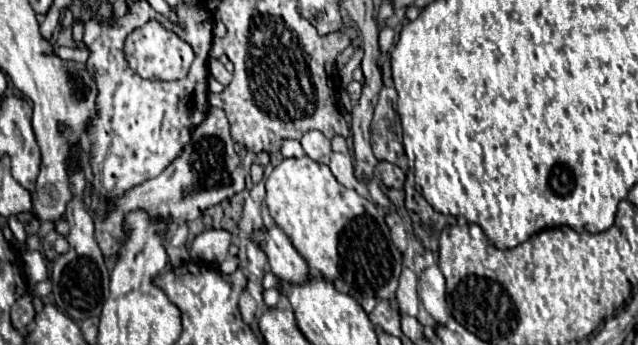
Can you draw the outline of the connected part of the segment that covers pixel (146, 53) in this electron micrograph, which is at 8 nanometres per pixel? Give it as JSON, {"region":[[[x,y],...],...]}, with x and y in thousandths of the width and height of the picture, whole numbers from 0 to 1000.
{"region":[[[232,61],[226,78],[207,90],[197,107],[194,159],[197,159],[197,177],[207,194],[207,206],[213,206],[219,223],[226,223],[226,229],[254,229],[254,235],[292,223],[292,212],[298,200],[298,183],[304,171],[301,136],[295,125],[282,119],[273,96],[260,90],[245,61]]]}

